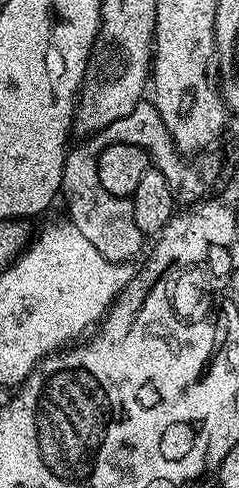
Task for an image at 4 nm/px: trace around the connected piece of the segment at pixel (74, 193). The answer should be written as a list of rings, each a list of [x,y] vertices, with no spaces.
[[[107,127],[104,131],[96,131],[80,147],[72,146],[70,157],[63,162],[63,186],[61,199],[67,202],[69,222],[85,237],[85,241],[93,244],[93,249],[114,263],[126,263],[134,260],[135,254],[142,249],[145,236],[137,229],[137,221],[133,221],[133,205],[130,199],[113,197],[101,189],[101,181],[97,177],[97,169],[101,165],[103,150],[116,142],[115,127]]]

